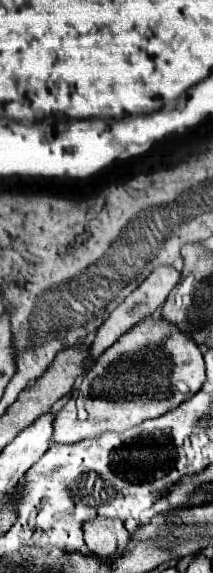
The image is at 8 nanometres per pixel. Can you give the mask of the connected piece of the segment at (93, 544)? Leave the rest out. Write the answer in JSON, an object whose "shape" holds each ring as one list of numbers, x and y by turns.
{"shape":[[92,517,82,523,82,531,84,531,84,541,88,549,92,553,98,553,100,557,122,553,130,537,122,521,112,517]]}

